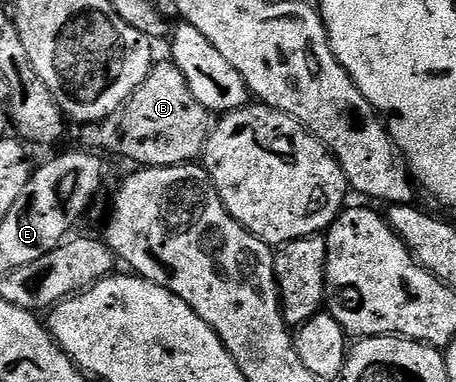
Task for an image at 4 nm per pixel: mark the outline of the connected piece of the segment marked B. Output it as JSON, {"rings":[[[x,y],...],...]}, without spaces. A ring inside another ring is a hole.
{"rings":[[[164,58],[164,61],[153,63],[150,74],[146,78],[146,82],[142,82],[142,86],[138,86],[138,90],[134,90],[134,94],[118,111],[110,114],[98,124],[85,124],[79,129],[80,136],[85,140],[87,147],[92,150],[103,150],[105,153],[113,152],[116,156],[125,156],[128,160],[137,160],[137,165],[145,168],[165,168],[166,166],[178,166],[179,164],[190,164],[199,161],[204,154],[204,147],[208,141],[208,134],[214,127],[213,113],[206,110],[206,106],[202,106],[202,102],[198,102],[198,98],[194,98],[194,94],[190,94],[190,86],[186,86],[186,77],[183,76],[182,70],[178,70],[178,66],[173,64],[171,59]]]}

